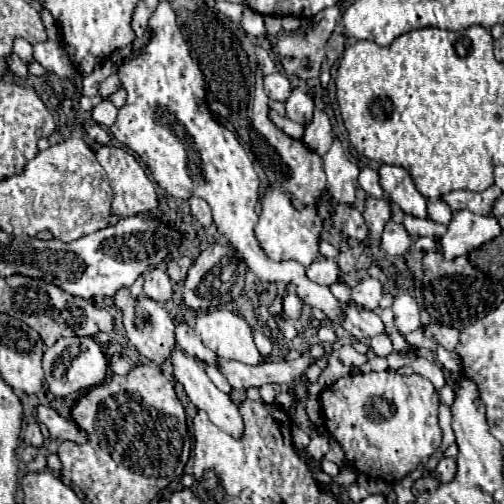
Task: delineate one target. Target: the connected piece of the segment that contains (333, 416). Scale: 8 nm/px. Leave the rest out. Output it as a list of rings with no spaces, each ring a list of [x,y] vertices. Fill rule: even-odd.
[[[395,370],[351,374],[321,392],[327,432],[335,436],[345,452],[347,464],[365,476],[399,482],[417,470],[441,444],[437,424],[437,392],[419,374],[401,376]]]

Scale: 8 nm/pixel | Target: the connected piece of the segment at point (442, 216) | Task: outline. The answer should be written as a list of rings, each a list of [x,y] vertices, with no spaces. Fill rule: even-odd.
[[[435,200],[435,202],[429,202],[427,204],[427,210],[429,210],[429,218],[433,222],[441,222],[441,224],[449,224],[453,212],[449,208],[449,204],[445,200]]]

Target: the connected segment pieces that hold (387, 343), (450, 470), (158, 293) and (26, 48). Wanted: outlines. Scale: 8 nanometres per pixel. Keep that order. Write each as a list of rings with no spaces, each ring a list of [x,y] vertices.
[[[377,334],[369,340],[369,346],[371,350],[377,354],[377,356],[389,356],[393,352],[393,346],[391,346],[391,340],[387,338],[387,334]]]
[[[441,458],[441,462],[437,464],[437,468],[433,470],[433,476],[439,480],[440,483],[451,482],[451,478],[457,472],[457,462],[455,458]]]
[[[157,266],[155,270],[151,270],[151,274],[145,276],[145,284],[143,284],[143,296],[155,300],[155,302],[167,302],[173,294],[173,284],[167,276],[167,270]]]
[[[15,38],[15,42],[13,42],[13,52],[15,52],[25,64],[29,64],[29,62],[33,60],[31,44],[29,44],[27,40],[23,40],[23,38]]]

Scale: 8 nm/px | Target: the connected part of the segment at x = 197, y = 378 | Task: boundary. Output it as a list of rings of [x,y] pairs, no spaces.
[[[175,346],[175,348],[171,350],[169,362],[171,362],[171,366],[173,366],[173,376],[175,376],[175,380],[177,380],[179,384],[183,384],[183,388],[185,388],[189,400],[191,400],[199,410],[207,412],[207,416],[211,418],[211,422],[213,422],[215,426],[219,426],[219,428],[225,430],[227,434],[239,438],[239,434],[243,432],[243,420],[241,420],[241,414],[239,414],[237,406],[229,400],[229,396],[227,396],[225,392],[221,392],[221,390],[207,378],[207,374],[205,374],[203,366],[199,364],[199,360],[195,360],[193,356],[181,352],[181,350]]]

